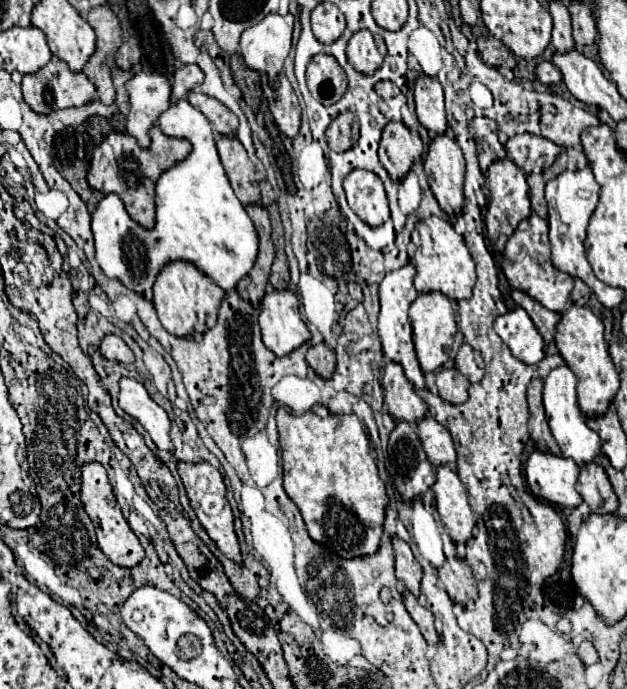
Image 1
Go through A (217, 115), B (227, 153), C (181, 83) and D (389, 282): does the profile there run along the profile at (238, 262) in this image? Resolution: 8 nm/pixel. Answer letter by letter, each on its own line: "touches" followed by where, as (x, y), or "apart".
A: touches (202, 113)
B: touches (226, 173)
C: touches (179, 100)
D: apart

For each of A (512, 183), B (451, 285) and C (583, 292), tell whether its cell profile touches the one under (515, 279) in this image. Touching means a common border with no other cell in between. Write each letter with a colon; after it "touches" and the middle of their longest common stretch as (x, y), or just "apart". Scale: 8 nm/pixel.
A: touches (513, 232)
B: apart
C: touches (571, 290)

